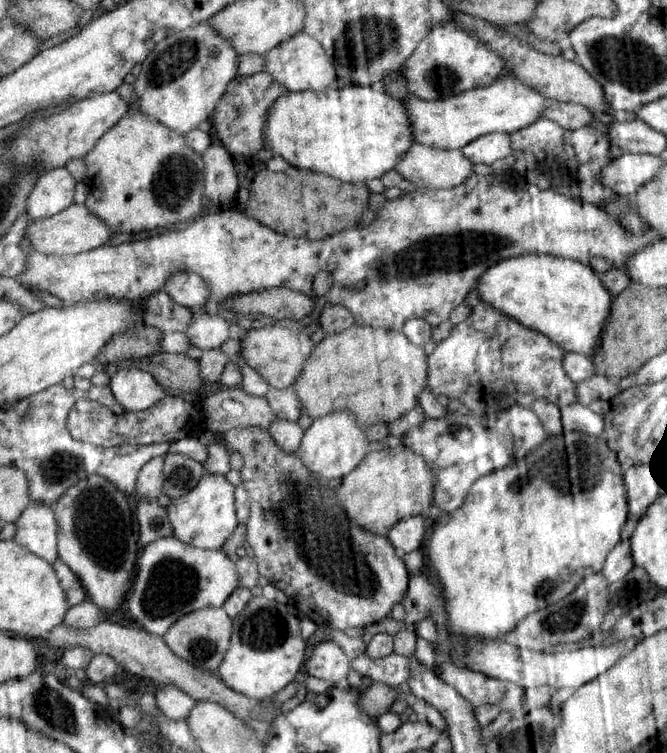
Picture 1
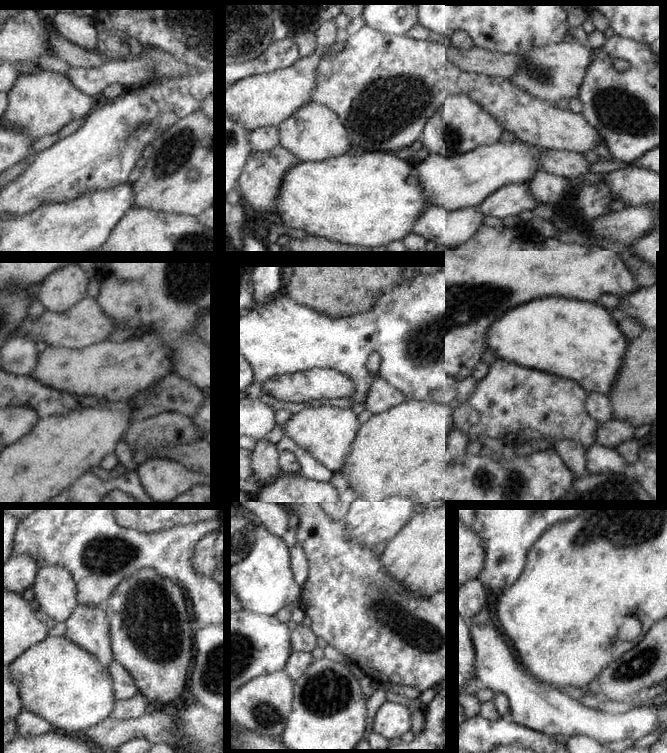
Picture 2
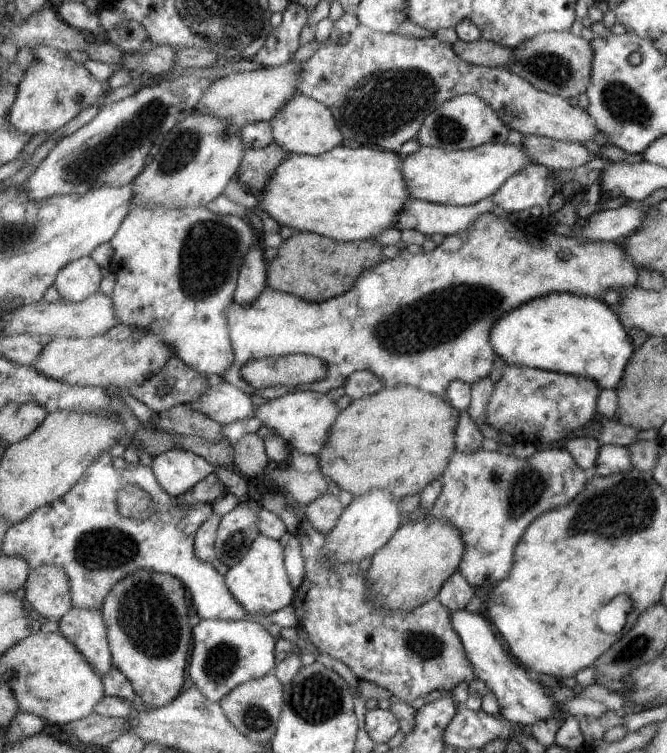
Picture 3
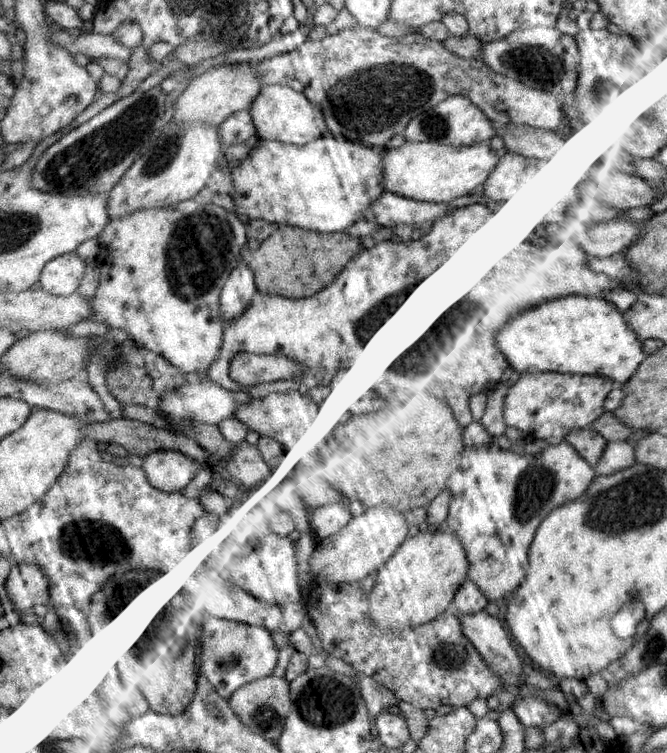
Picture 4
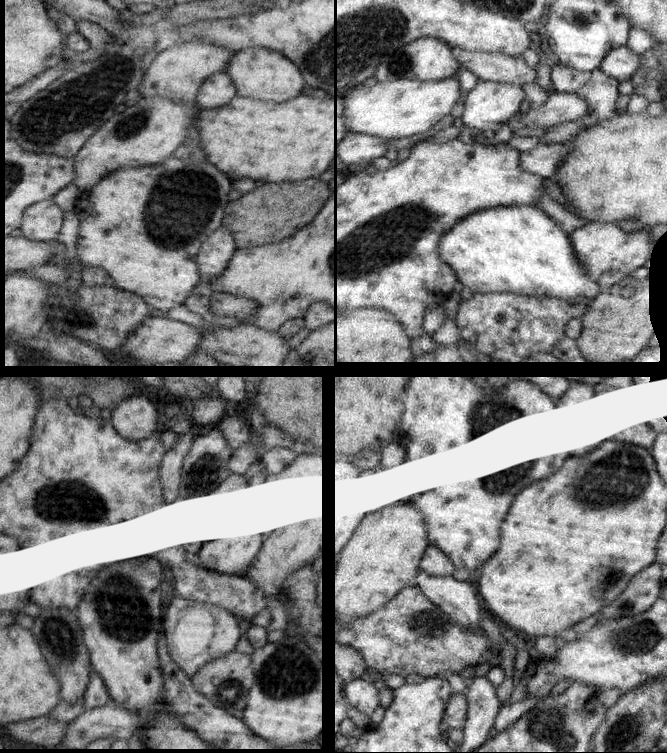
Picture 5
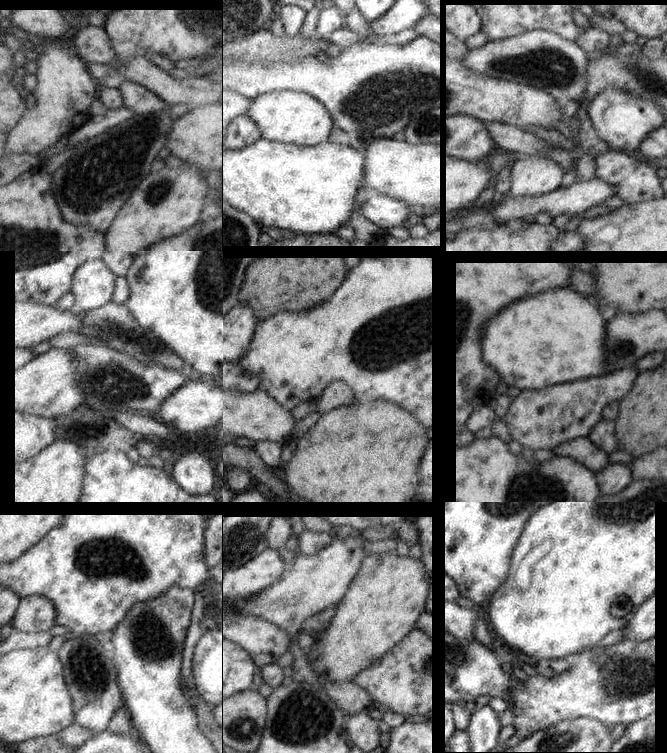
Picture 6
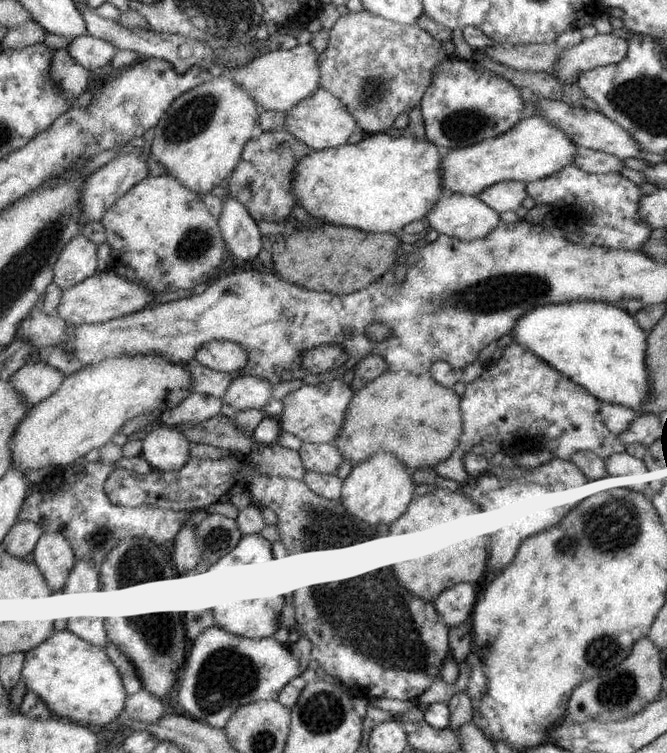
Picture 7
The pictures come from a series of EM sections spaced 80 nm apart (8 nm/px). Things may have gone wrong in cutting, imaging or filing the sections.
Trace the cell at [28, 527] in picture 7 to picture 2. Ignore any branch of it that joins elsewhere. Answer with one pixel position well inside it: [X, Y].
[21, 573]

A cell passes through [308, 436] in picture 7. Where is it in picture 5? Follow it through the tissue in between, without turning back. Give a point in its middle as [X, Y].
[244, 345]

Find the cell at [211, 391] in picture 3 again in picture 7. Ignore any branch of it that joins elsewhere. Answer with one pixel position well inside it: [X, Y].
[246, 393]

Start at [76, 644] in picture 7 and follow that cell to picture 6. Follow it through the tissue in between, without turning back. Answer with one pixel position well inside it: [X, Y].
[24, 694]

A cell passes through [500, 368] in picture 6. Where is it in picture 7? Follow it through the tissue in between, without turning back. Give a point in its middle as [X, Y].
[597, 345]

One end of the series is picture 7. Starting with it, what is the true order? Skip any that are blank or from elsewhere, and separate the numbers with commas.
7, 1, 2, 3, 4, 5, 6

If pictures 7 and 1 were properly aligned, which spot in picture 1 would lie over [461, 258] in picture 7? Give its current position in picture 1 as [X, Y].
[438, 215]

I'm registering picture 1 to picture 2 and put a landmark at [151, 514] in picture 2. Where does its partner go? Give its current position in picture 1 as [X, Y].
[107, 428]

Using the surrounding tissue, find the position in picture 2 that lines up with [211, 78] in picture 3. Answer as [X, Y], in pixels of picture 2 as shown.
[201, 88]

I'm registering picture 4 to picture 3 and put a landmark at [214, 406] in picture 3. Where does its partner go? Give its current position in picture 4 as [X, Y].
[205, 405]

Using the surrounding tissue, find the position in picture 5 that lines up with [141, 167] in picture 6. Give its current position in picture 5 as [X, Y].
[106, 109]

